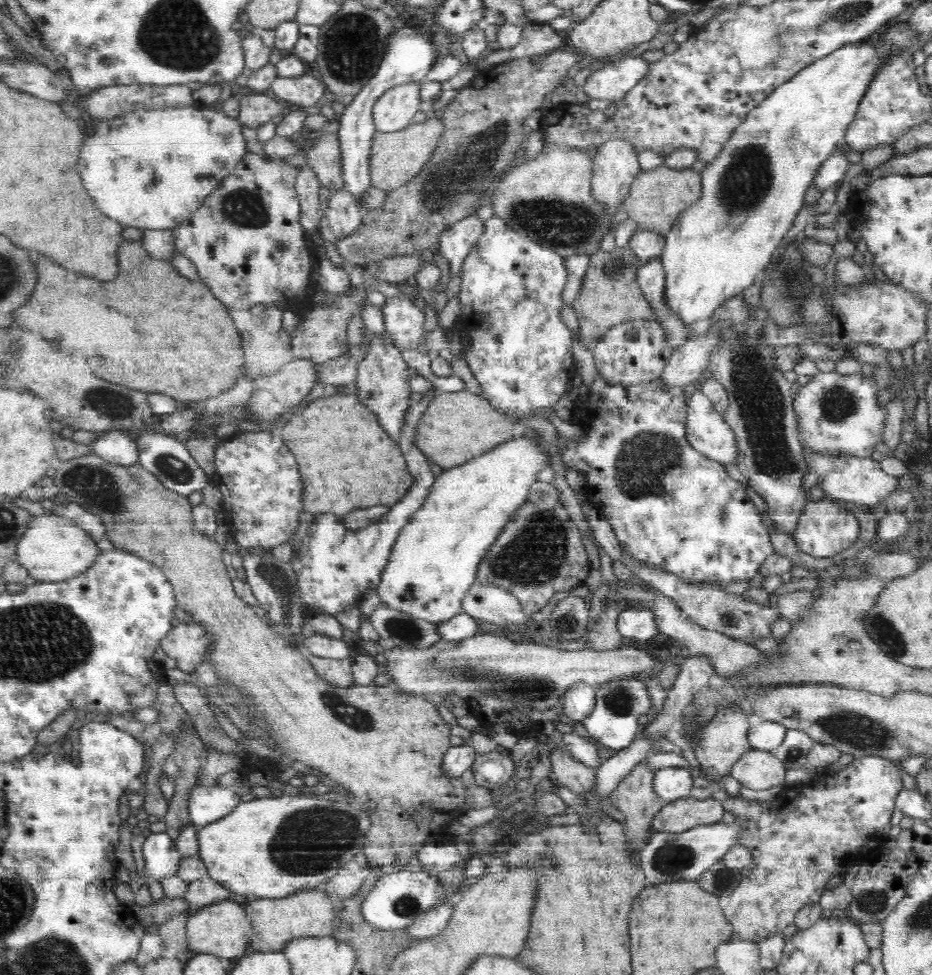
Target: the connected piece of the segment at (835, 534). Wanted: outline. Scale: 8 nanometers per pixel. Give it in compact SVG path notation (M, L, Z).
M828 498L810 501L802 512L797 532L792 536L797 548L815 558L836 558L846 548L854 546L860 535L860 524L856 516Z

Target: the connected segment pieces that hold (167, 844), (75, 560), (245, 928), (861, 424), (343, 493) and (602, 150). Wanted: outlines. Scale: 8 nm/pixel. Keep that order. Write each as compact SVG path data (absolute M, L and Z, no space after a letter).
M152 833L143 842L143 859L148 877L170 877L176 875L181 853L168 833Z
M44 514L36 518L33 516L27 532L17 544L16 561L24 566L37 582L59 582L88 572L100 554L97 542L86 530L62 516Z
M224 899L206 905L192 912L186 922L186 940L189 950L193 953L211 954L221 959L238 959L248 946L251 923L245 913L242 900Z
M822 372L814 375L814 378L805 386L801 386L795 396L793 409L797 416L797 423L802 434L802 442L818 455L838 458L851 455L855 458L870 458L876 446L882 442L884 422L886 422L886 410L880 406L880 388L874 378L864 378L862 374L844 376L838 372Z
M355 393L326 394L312 402L309 402L300 412L291 416L286 426L277 431L284 444L298 456L300 472L306 474L302 480L310 484L310 500L306 500L306 510L312 515L334 514L342 516L356 508L368 508L368 506L392 506L398 500L406 496L410 486L414 484L414 478L410 476L404 456L396 442L380 428L376 413L366 407L366 404L358 400Z
M608 139L598 148L593 160L594 199L614 215L630 192L630 186L641 171L638 152L630 140Z

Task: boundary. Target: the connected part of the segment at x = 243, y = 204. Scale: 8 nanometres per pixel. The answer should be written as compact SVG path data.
M250 151L242 156L242 160L239 161L233 172L222 180L219 188L215 189L214 192L203 200L202 206L197 211L192 212L192 216L188 220L184 220L176 228L172 229L176 252L189 258L194 263L199 274L199 280L206 283L210 292L217 299L220 299L222 304L226 304L230 310L246 310L246 308L252 308L252 306L262 304L262 302L264 302L264 306L268 306L270 302L276 302L274 306L282 306L282 308L284 306L292 306L292 304L298 304L296 300L302 294L308 294L310 292L310 290L302 290L302 288L314 284L314 281L312 281L312 248L306 248L306 246L310 246L311 242L306 242L304 229L302 229L302 224L300 224L300 219L298 219L300 218L301 212L301 201L298 200L295 190L298 171L298 168L289 165L285 160L268 157L266 154L252 153Z

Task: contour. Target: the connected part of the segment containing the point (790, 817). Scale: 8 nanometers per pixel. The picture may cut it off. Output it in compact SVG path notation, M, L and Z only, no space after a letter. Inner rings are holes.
M863 756L860 758L855 757L844 770L836 772L836 784L826 782L826 775L818 773L806 783L785 787L782 790L782 794L780 796L776 795L770 802L750 802L750 800L738 798L738 795L730 795L730 798L724 799L722 801L724 811L731 812L738 818L739 837L737 842L751 852L752 861L756 862L754 868L750 870L750 874L748 876L744 874L744 878L748 878L748 880L741 880L738 887L729 895L722 896L719 899L719 905L724 912L724 917L732 925L734 937L758 943L760 940L768 938L768 936L782 933L786 926L795 922L796 914L798 914L801 908L806 907L806 904L818 903L820 896L826 891L826 882L833 876L836 876L836 874L844 874L842 870L851 868L856 863L856 856L860 854L860 848L868 842L868 838L875 832L881 832L884 826L890 823L890 818L893 817L894 810L897 808L898 792L901 792L902 788L902 777L900 777L900 772L894 761L886 760L881 756Z

